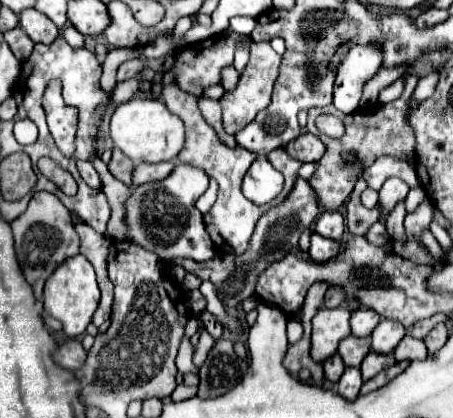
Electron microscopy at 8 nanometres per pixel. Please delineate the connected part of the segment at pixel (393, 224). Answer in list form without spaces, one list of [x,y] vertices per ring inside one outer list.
[[[399,203],[393,209],[393,213],[389,215],[389,219],[385,221],[385,227],[387,227],[387,231],[389,231],[393,241],[405,241],[405,225],[403,225],[405,215],[407,215],[407,211],[405,211],[403,203]]]

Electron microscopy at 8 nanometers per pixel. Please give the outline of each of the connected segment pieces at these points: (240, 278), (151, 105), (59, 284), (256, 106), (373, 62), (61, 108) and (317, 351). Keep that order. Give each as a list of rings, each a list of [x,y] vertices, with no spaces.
[[[297,179],[293,185],[293,191],[279,205],[271,207],[267,213],[261,215],[261,221],[257,221],[257,225],[255,225],[257,233],[251,237],[249,249],[241,257],[225,255],[225,257],[213,257],[205,263],[185,261],[187,263],[185,267],[187,267],[187,271],[191,271],[195,275],[203,275],[205,279],[213,281],[219,291],[221,301],[225,305],[235,307],[253,295],[253,289],[257,285],[257,273],[267,269],[273,261],[279,261],[279,257],[283,257],[289,249],[297,247],[301,233],[313,225],[317,215],[319,215],[317,195],[313,193],[311,185],[305,179]]]
[[[133,97],[131,101],[119,105],[111,117],[111,139],[129,159],[143,163],[171,161],[179,155],[185,139],[183,121],[169,113],[165,103],[149,97]]]
[[[83,255],[71,257],[69,261],[63,261],[53,271],[49,281],[45,283],[43,303],[45,303],[45,311],[63,323],[63,331],[69,337],[77,337],[77,335],[85,333],[85,329],[91,323],[91,317],[99,305],[99,287],[95,281],[93,265]]]
[[[251,43],[251,57],[239,77],[237,87],[233,91],[225,91],[225,95],[219,99],[223,109],[223,127],[229,135],[235,135],[237,131],[241,131],[245,125],[249,125],[255,119],[255,115],[261,109],[269,105],[273,85],[279,75],[279,65],[281,65],[281,55],[277,55],[269,43]]]
[[[365,43],[355,45],[345,53],[343,61],[337,67],[333,83],[333,105],[341,113],[353,113],[359,107],[363,87],[369,79],[377,75],[383,63],[381,45]]]
[[[51,81],[47,85],[45,97],[43,97],[43,109],[47,115],[47,125],[55,139],[55,145],[61,149],[65,157],[73,157],[79,111],[77,107],[71,107],[63,101],[59,81]]]
[[[321,307],[317,311],[317,315],[313,317],[313,337],[311,337],[313,361],[323,363],[325,359],[329,359],[337,351],[339,341],[351,335],[349,317],[351,313],[343,307],[337,309]]]

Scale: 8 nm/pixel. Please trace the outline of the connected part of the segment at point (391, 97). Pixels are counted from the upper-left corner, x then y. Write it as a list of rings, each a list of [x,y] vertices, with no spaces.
[[[399,77],[395,79],[389,87],[385,87],[381,93],[379,93],[379,101],[381,103],[389,103],[389,101],[395,101],[401,93],[403,93],[403,87],[405,87],[405,77]]]

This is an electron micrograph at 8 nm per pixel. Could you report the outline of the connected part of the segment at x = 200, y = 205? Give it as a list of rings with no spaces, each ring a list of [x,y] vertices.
[[[210,178],[209,187],[207,191],[197,200],[195,206],[202,214],[207,213],[209,209],[212,207],[213,203],[215,203],[218,192],[218,184],[213,179]]]

